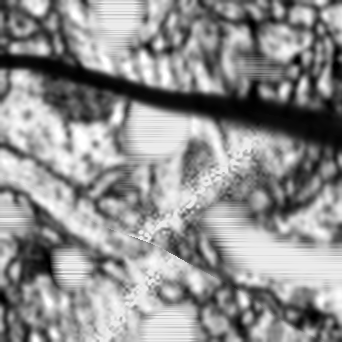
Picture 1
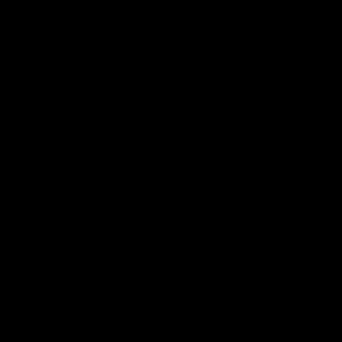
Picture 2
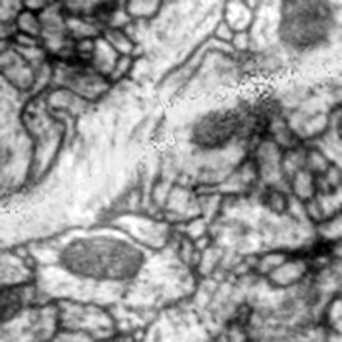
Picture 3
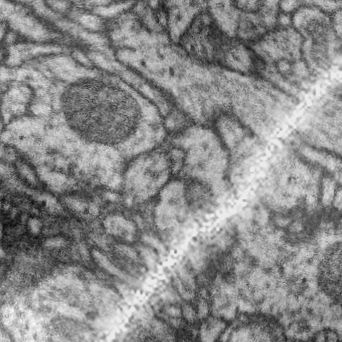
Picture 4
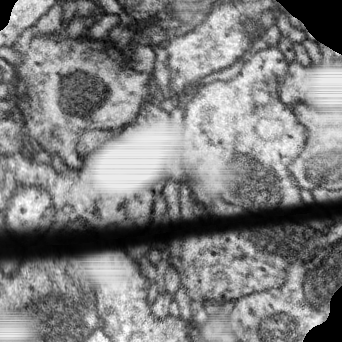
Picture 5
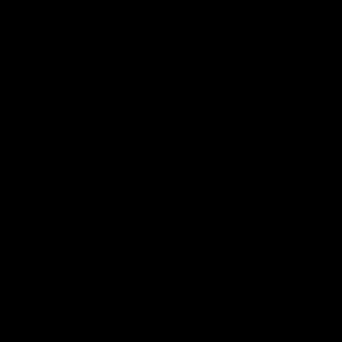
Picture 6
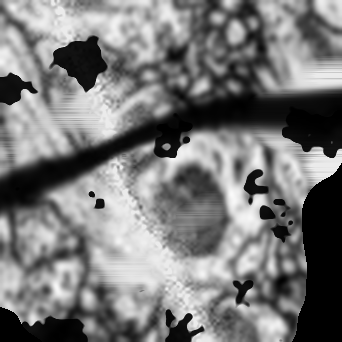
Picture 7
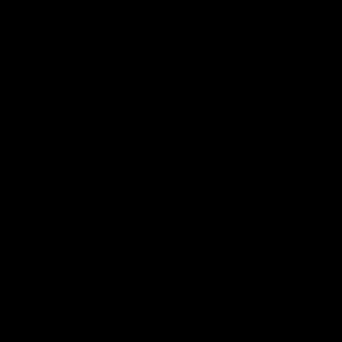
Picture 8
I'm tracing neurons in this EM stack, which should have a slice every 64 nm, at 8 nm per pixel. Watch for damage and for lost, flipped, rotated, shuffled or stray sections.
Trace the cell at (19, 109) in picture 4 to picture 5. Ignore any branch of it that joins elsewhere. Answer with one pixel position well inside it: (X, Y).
(300, 84)

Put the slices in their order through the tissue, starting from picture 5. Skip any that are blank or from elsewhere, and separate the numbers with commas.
5, 3, 1, 7, 4

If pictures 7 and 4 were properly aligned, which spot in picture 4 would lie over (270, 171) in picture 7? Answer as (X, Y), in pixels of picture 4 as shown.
(17, 163)

